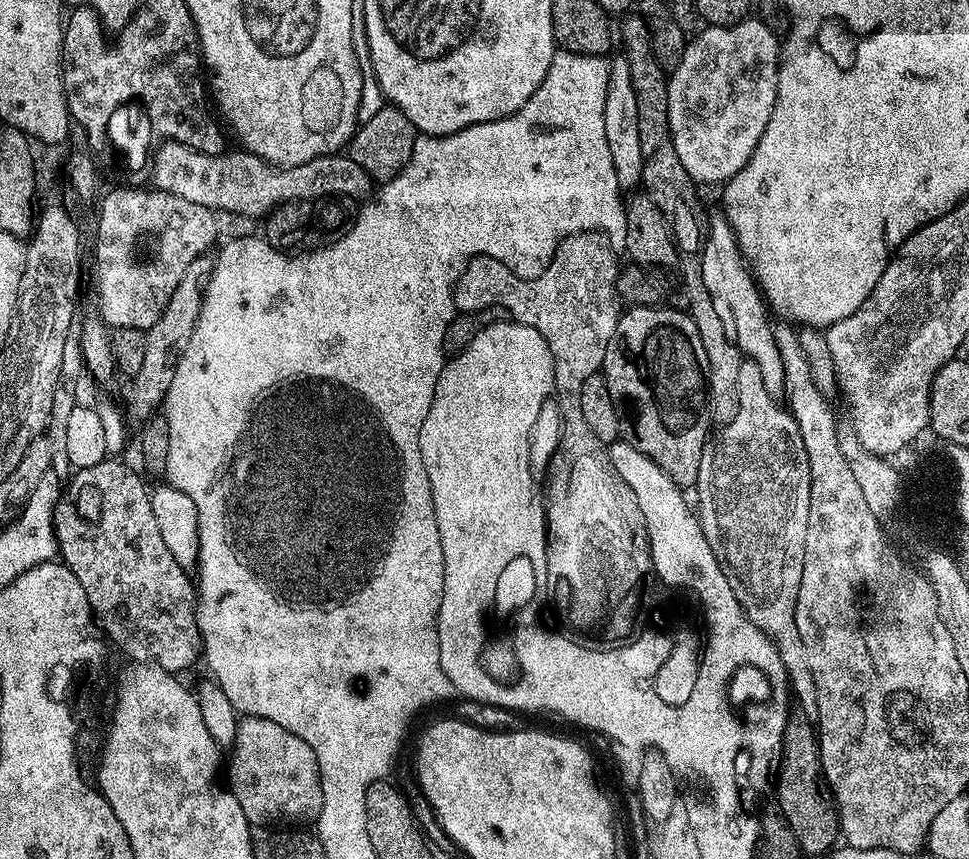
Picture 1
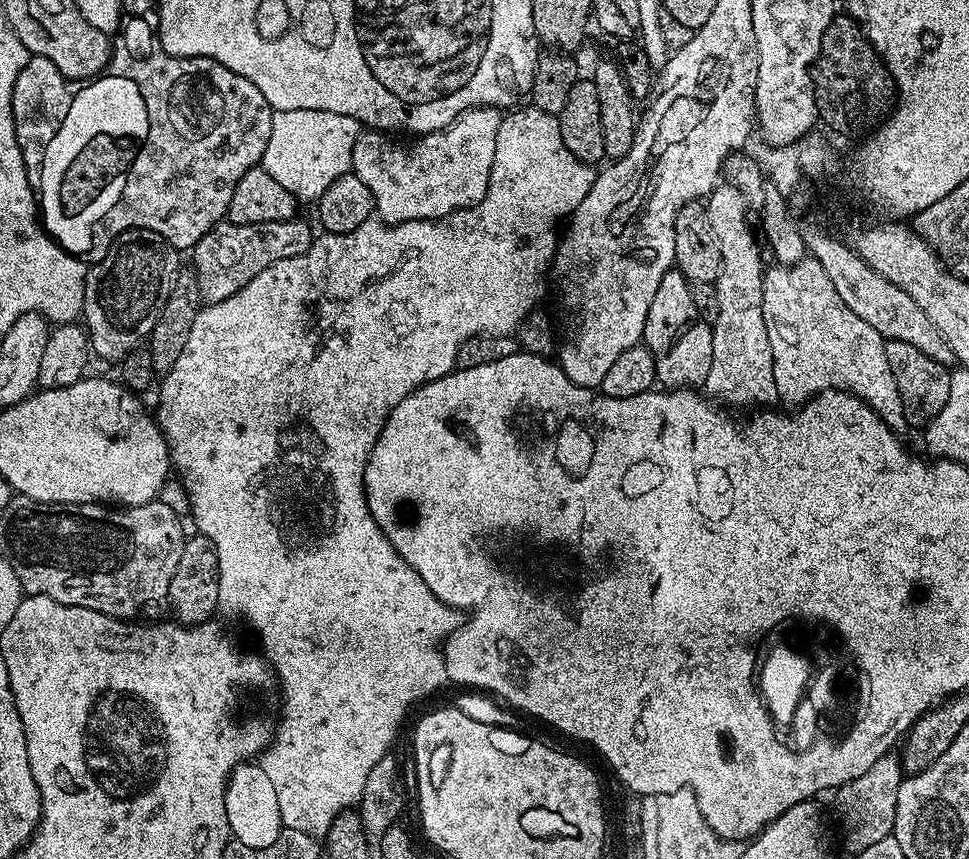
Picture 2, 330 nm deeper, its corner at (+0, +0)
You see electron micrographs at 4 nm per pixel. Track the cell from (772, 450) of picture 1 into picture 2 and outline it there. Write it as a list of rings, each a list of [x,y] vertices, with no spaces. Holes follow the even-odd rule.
[[[724,182],[708,193],[706,207],[710,230],[718,246],[720,269],[714,281],[718,294],[718,318],[712,323],[714,354],[710,374],[706,374],[702,385],[703,391],[724,406],[733,404],[736,408],[748,408],[751,404],[775,405],[778,397],[774,382],[772,336],[762,310],[766,266],[760,262],[757,233],[755,236],[748,225],[749,205],[741,200],[740,193],[731,184]]]

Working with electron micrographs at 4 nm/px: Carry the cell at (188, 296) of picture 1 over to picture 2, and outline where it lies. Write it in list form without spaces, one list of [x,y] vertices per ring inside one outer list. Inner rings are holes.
[[[301,218],[282,222],[262,222],[261,224],[215,224],[202,239],[190,249],[192,268],[196,271],[196,288],[208,304],[217,304],[230,298],[246,282],[258,278],[274,262],[294,258],[310,250],[314,231]]]

